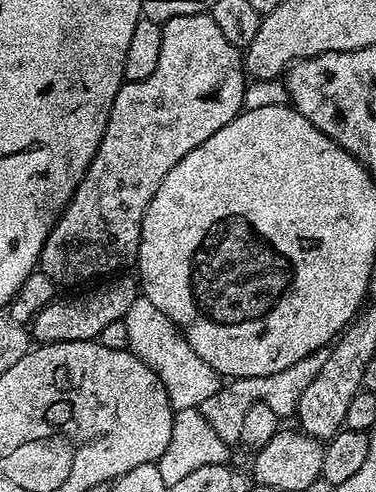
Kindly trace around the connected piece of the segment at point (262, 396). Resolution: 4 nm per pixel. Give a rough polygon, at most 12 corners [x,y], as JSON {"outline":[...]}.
{"outline":[[328,350],[283,373],[226,382],[201,413],[222,441],[241,438],[243,417],[266,403],[292,416]]}

